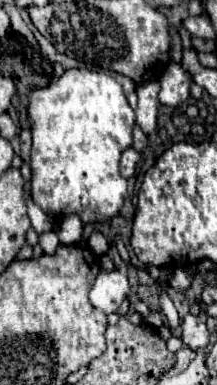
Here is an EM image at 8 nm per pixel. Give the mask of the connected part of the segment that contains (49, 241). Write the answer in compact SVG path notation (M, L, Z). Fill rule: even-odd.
M42 232L38 244L42 246L44 254L54 254L54 250L56 250L56 246L58 246L58 236L56 236L56 232Z

